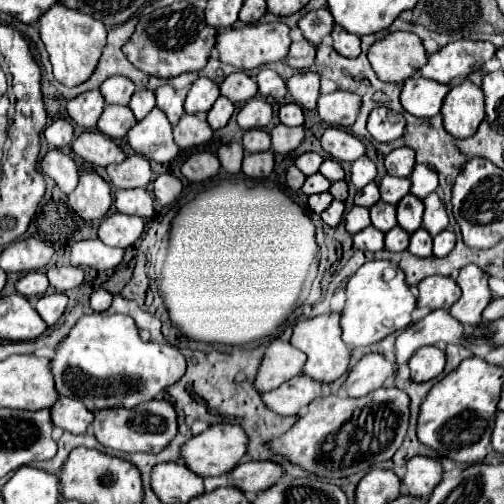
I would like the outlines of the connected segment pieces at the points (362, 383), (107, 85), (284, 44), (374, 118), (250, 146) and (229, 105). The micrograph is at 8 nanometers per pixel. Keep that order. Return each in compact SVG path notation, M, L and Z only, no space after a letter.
M379 352L365 354L347 378L349 396L351 398L365 396L367 392L381 388L387 378L395 378L395 376L397 376L397 364L395 362L385 360L385 356Z
M111 76L101 84L101 92L105 96L107 104L129 104L133 92L135 92L135 84L131 84L131 80L127 76Z
M273 22L273 24L251 24L243 28L227 28L219 32L215 50L221 62L231 64L239 70L251 70L263 64L273 64L283 60L289 52L289 46L291 46L291 36L289 36L287 24Z
M379 106L379 108L371 110L367 130L377 142L391 142L391 140L403 136L405 118L403 118L403 114L397 114L391 108Z
M247 130L243 136L243 146L247 152L265 152L271 150L271 138L265 130Z
M221 96L221 98L213 104L213 108L209 110L209 114L207 114L207 120L209 120L211 128L217 130L217 128L225 126L225 124L229 122L233 110L235 110L235 104L233 104L231 100L227 100L225 96Z

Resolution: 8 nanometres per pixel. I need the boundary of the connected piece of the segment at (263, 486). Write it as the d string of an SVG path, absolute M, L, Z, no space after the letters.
M243 460L233 472L229 472L233 486L241 488L247 496L271 488L283 478L283 474L283 466L273 460Z

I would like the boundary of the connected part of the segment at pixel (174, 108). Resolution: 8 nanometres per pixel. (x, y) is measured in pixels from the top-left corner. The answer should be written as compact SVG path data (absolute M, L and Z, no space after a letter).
M161 86L157 88L157 106L167 114L167 118L171 120L171 124L177 124L179 118L185 114L183 108L183 98L177 94L177 90L173 86Z

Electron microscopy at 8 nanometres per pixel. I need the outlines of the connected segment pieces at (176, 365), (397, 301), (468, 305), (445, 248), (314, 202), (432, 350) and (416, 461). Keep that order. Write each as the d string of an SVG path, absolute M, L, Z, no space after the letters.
M89 314L79 318L79 322L71 328L69 336L59 344L55 358L51 360L51 370L55 376L55 386L59 394L81 400L89 410L97 412L103 408L135 408L137 404L155 400L165 388L175 384L185 372L183 354L171 344L155 344L141 342L135 322L123 314Z
M371 260L359 268L347 282L347 302L341 314L343 342L347 346L367 346L383 340L395 330L403 330L411 324L411 312L417 308L417 296L405 282L403 270L389 260Z
M469 264L459 270L455 282L461 286L461 298L451 306L451 316L457 318L465 326L477 326L481 322L483 310L491 302L489 290L489 274L477 264Z
M443 230L433 238L433 254L435 256L447 256L451 248L455 246L455 234L451 230Z
M323 192L323 194L313 194L313 196L309 196L309 208L311 208L313 212L321 214L325 208L329 208L331 200L333 200L333 196L331 196L329 192Z
M423 346L411 356L409 368L411 368L411 380L415 382L433 380L445 368L445 352L439 350L437 346Z
M413 456L407 462L407 472L403 476L403 492L413 496L429 496L433 488L443 478L443 466L431 456Z

